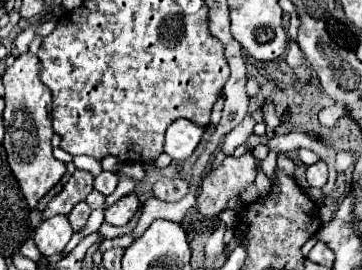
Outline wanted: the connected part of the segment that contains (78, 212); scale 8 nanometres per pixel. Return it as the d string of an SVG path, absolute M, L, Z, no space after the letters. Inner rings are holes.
M79 203L77 207L73 207L73 211L69 213L69 223L71 223L71 227L73 227L73 233L77 233L77 231L81 231L81 229L85 227L89 215L91 215L89 205Z

